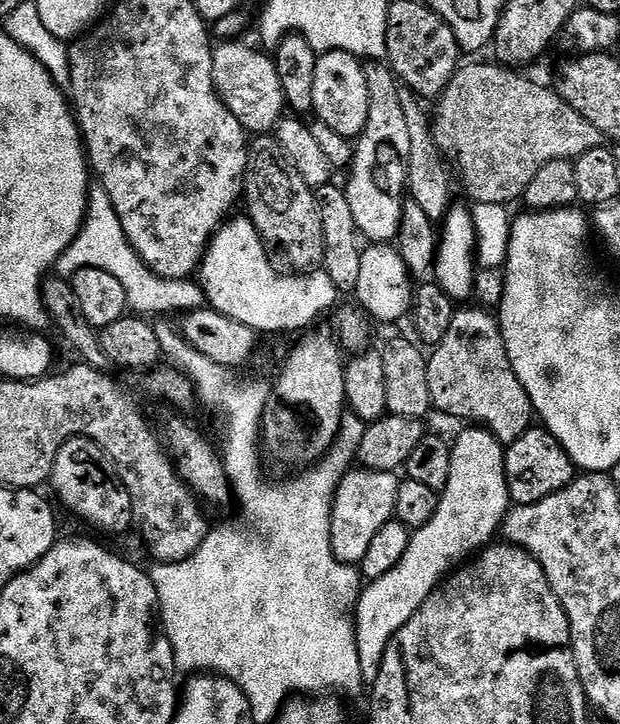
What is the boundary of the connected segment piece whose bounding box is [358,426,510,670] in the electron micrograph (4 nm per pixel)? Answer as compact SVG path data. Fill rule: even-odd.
M487 427L465 428L468 429L457 438L456 445L451 445L450 474L439 495L435 516L412 532L412 541L402 562L398 562L390 574L371 581L363 589L358 601L361 669L381 667L388 645L396 639L402 626L414 618L422 602L426 602L426 598L444 583L449 574L497 539L504 517L510 511L505 445Z

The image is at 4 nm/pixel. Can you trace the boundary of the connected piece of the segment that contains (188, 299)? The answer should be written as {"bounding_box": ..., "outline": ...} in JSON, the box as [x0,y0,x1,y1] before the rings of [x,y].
{"bounding_box":[54,186,206,318],"outline":[[[99,186],[91,189],[88,197],[88,215],[84,217],[84,225],[81,226],[76,241],[61,254],[54,272],[57,277],[71,278],[74,274],[78,274],[78,270],[86,270],[87,268],[106,270],[106,274],[114,274],[114,278],[118,278],[118,282],[122,282],[123,288],[126,289],[129,309],[144,318],[160,318],[165,314],[172,314],[168,312],[187,314],[196,311],[198,308],[205,307],[206,304],[204,289],[197,281],[195,284],[195,279],[163,280],[161,276],[154,274],[145,266],[140,255],[136,253],[134,246],[128,241],[126,230],[122,228],[122,222],[110,202],[110,194],[106,194],[106,190]]]}

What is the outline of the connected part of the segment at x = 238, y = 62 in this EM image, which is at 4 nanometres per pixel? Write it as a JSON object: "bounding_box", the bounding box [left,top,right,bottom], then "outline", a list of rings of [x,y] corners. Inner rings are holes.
{"bounding_box":[214,42,286,133],"outline":[[[220,42],[215,45],[214,84],[220,100],[238,118],[244,131],[271,133],[286,116],[286,101],[282,82],[276,69],[276,61],[259,47],[247,48],[244,42]],[[268,55],[268,56],[267,56]],[[272,128],[272,131],[270,131]]]}

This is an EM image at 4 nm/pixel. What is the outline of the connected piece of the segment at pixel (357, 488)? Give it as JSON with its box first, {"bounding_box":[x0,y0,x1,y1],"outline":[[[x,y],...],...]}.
{"bounding_box":[332,471,402,565],"outline":[[[349,471],[340,482],[332,512],[332,548],[343,564],[359,565],[374,542],[374,534],[396,516],[396,503],[402,483],[396,472]]]}

